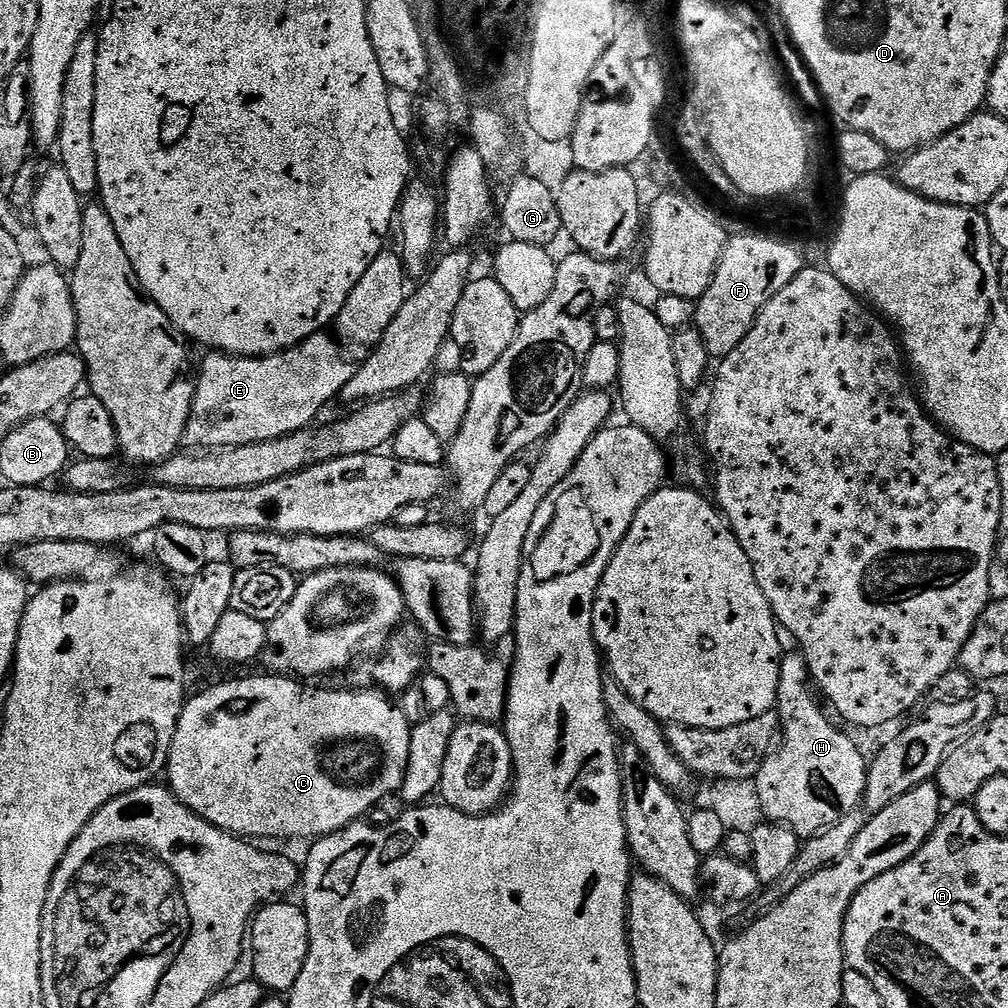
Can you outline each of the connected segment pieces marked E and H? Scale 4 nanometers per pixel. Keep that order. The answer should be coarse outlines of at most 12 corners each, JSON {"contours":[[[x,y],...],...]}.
{"contours":[[[323,331],[272,356],[209,351],[184,444],[309,427],[357,365]],[[781,659],[764,820],[816,836],[864,803],[869,761],[808,663]]]}

